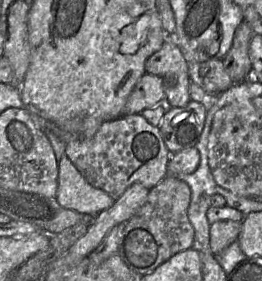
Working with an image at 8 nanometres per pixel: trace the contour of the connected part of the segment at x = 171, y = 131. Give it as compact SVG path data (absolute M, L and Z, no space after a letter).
M190 100L183 107L168 107L159 129L171 153L192 148L197 144L206 115L206 106L194 100Z

